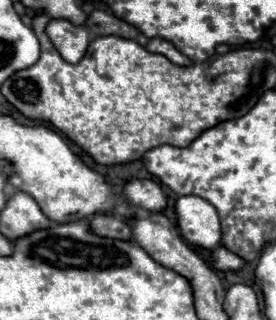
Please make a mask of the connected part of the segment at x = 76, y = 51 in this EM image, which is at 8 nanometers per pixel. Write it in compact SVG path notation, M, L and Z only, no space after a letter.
M52 19L46 25L46 33L64 61L78 63L86 55L90 35L82 25L72 25L66 19Z

